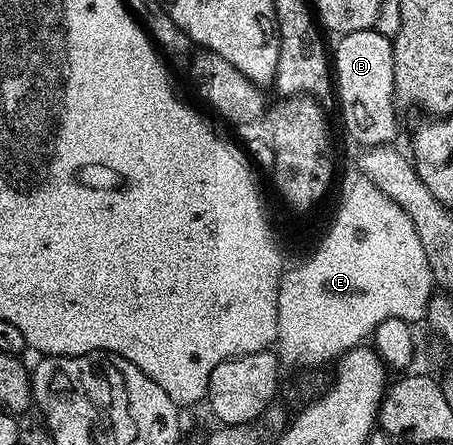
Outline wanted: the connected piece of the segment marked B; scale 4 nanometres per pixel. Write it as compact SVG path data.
M373 28L370 30L362 30L361 32L349 32L342 35L338 39L339 42L335 46L335 62L333 58L333 78L337 83L337 98L339 94L339 106L343 109L343 122L347 125L347 130L351 133L351 138L355 142L360 142L360 147L370 148L373 146L385 146L394 143L396 140L395 133L399 130L399 122L395 119L395 110L397 111L397 99L395 97L395 77L393 76L393 42L392 39L381 36L381 32L377 32Z

